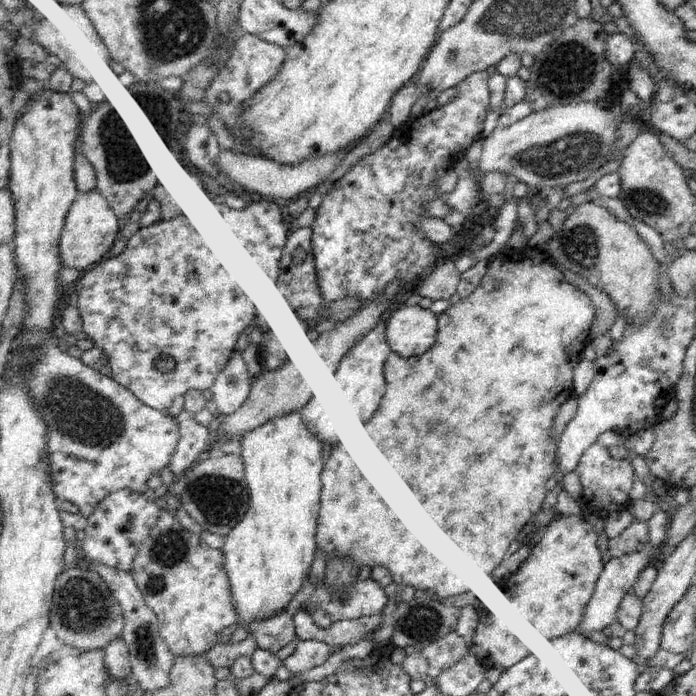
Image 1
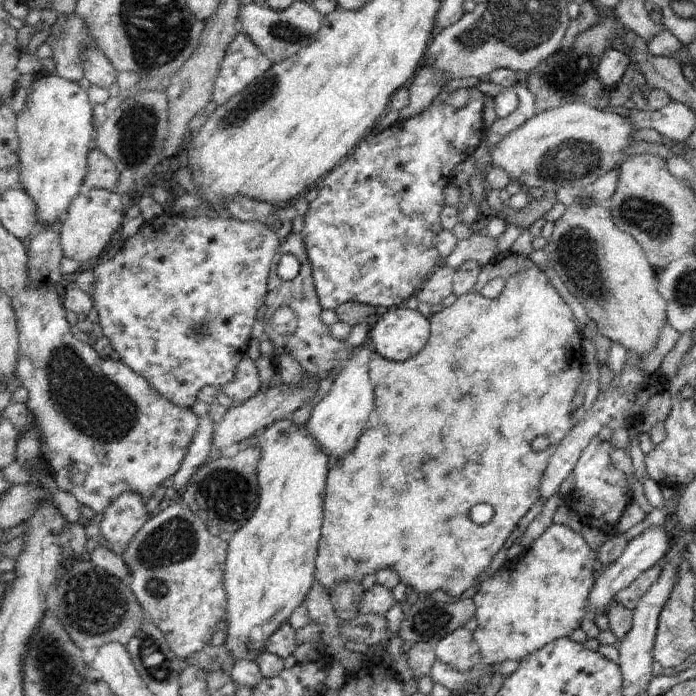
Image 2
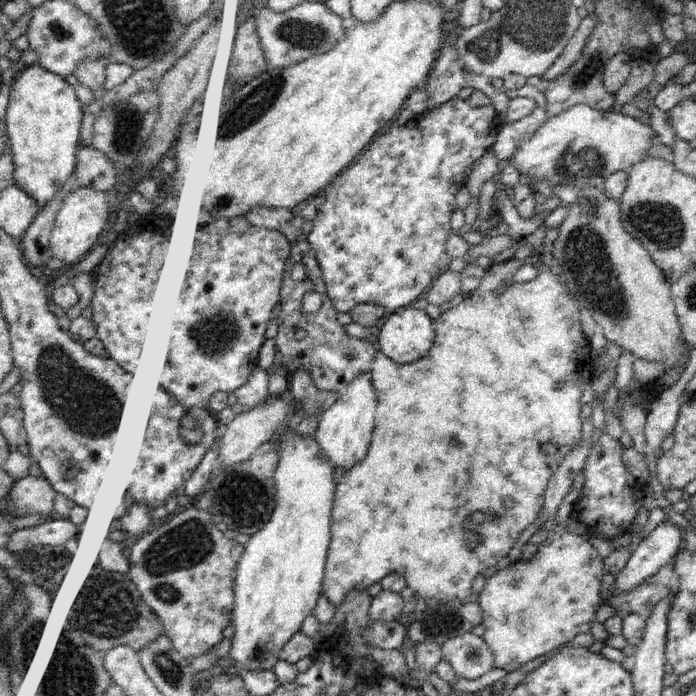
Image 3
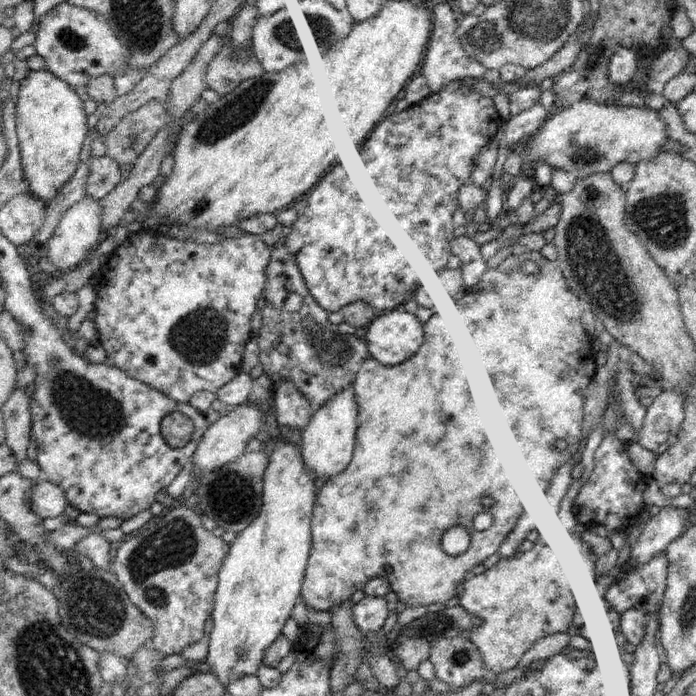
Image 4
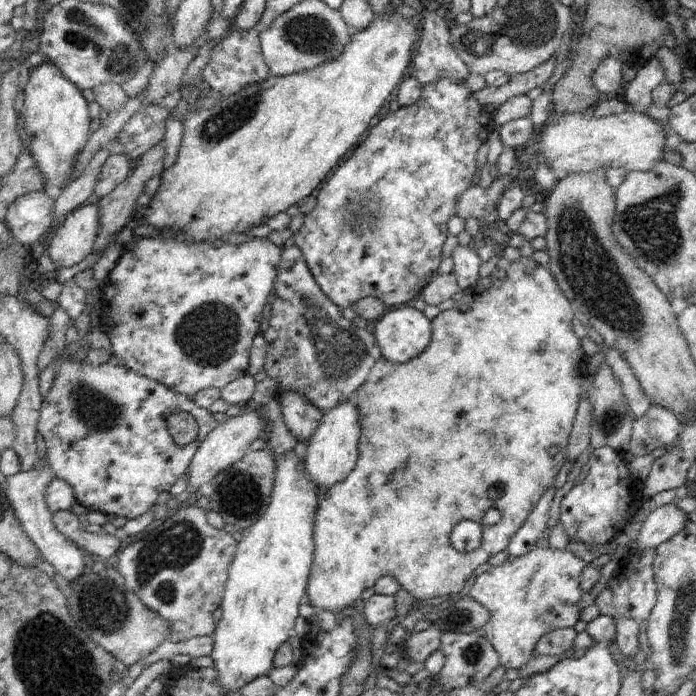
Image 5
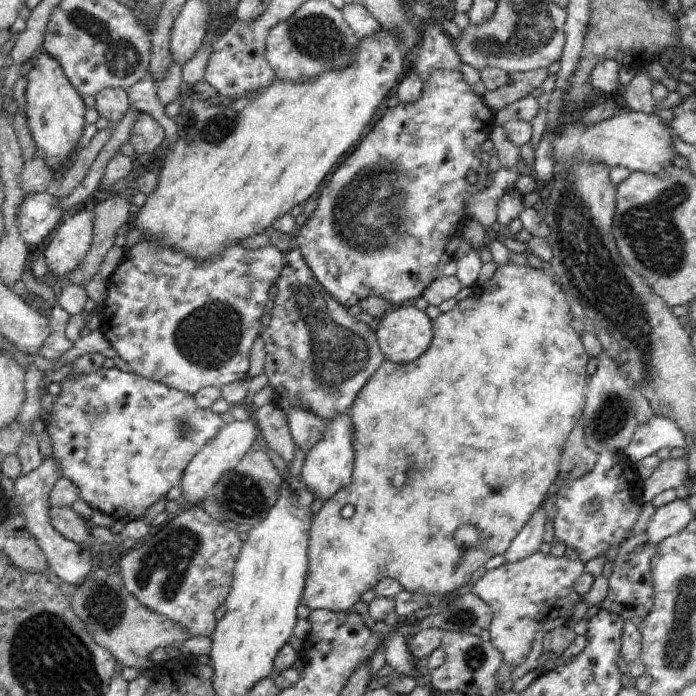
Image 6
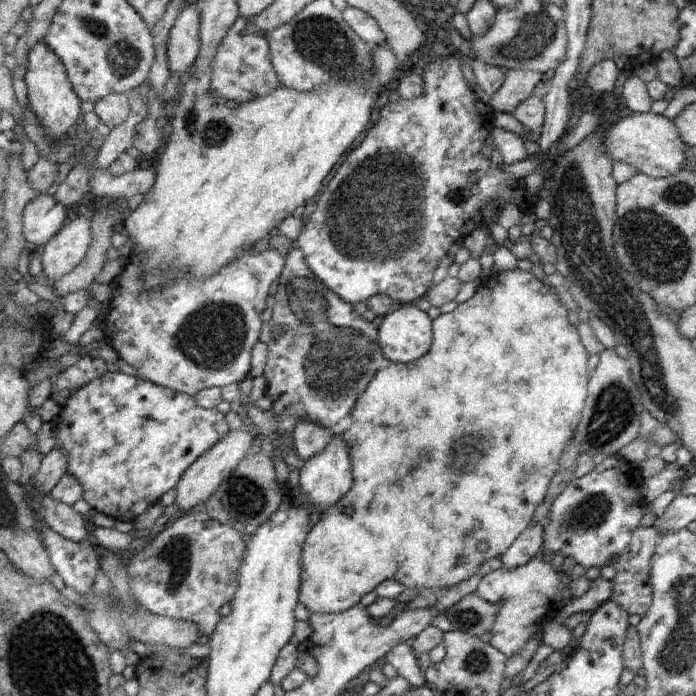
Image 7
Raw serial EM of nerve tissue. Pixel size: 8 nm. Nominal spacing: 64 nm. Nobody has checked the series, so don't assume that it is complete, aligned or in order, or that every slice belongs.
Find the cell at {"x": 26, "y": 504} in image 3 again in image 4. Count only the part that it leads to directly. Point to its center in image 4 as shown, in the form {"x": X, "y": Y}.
{"x": 48, "y": 501}

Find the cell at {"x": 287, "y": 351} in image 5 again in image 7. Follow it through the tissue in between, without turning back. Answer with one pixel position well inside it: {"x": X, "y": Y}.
{"x": 317, "y": 369}

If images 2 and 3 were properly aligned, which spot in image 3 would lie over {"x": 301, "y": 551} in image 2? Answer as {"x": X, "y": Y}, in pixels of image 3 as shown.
{"x": 312, "y": 554}

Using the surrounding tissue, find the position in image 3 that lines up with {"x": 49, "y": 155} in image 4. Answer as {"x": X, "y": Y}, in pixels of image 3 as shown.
{"x": 43, "y": 148}

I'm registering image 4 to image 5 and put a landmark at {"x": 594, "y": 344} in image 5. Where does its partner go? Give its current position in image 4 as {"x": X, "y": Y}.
{"x": 602, "y": 340}

